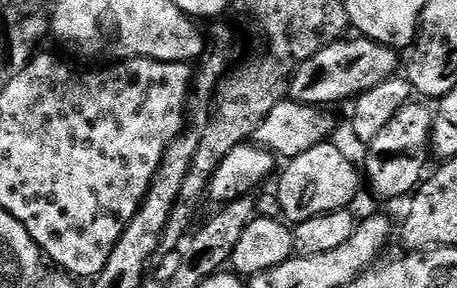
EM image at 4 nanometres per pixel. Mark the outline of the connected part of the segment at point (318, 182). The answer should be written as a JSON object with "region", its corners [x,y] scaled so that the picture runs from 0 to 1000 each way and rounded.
{"region":[[[724,490],[698,493],[694,507],[678,514],[678,528],[661,528],[661,542],[637,552],[624,573],[630,580],[624,583],[621,608],[613,618],[613,729],[624,743],[619,753],[632,774],[667,771],[687,750],[705,750],[733,729],[751,729],[768,719],[772,712],[768,701],[777,694],[788,646],[792,660],[790,594],[781,580],[777,590],[770,580],[768,556],[740,510],[726,503],[729,497]]]}

